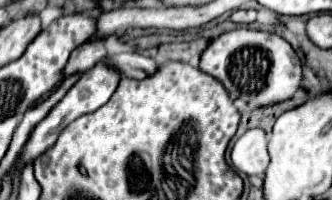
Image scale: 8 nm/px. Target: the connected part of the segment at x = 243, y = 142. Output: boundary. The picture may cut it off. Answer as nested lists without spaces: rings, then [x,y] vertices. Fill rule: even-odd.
[[[250,129],[232,147],[232,167],[246,175],[264,175],[268,167],[268,139],[266,131]]]

